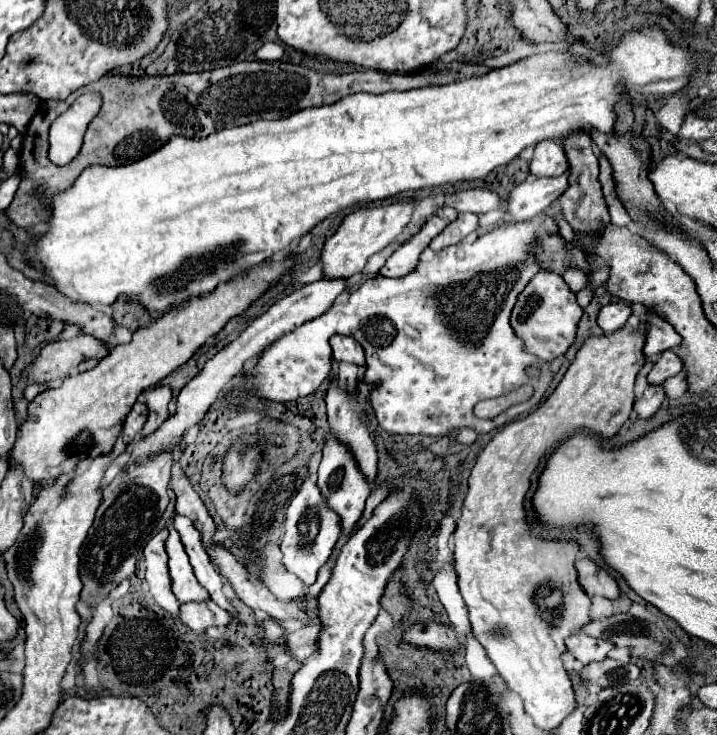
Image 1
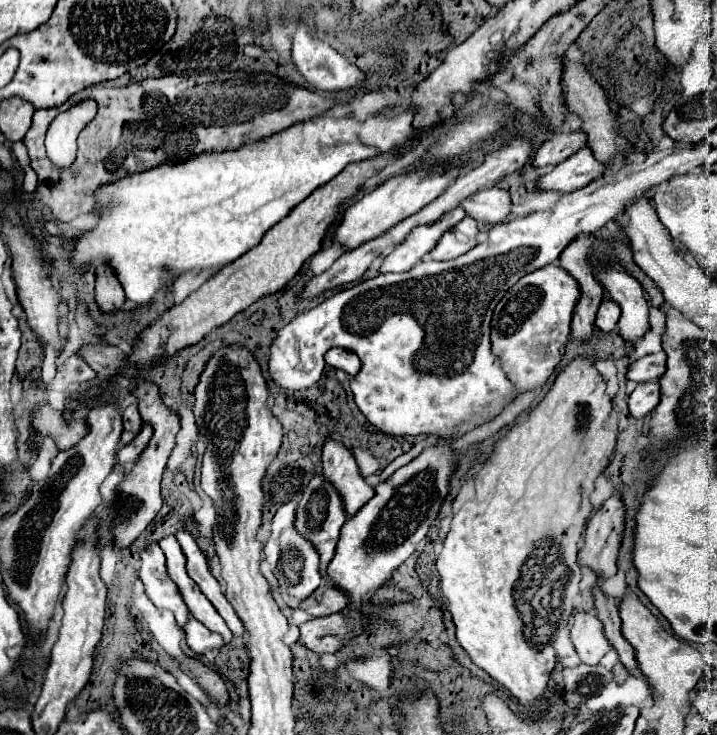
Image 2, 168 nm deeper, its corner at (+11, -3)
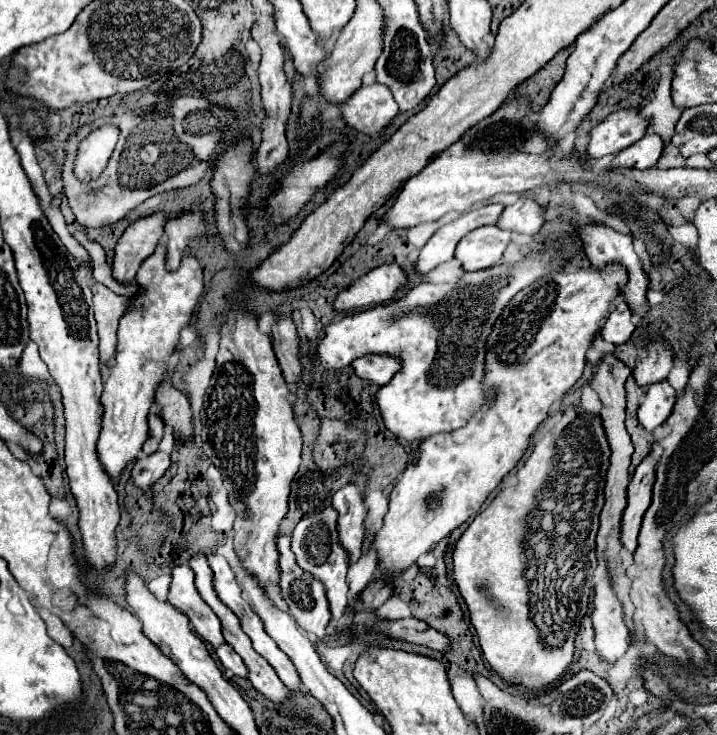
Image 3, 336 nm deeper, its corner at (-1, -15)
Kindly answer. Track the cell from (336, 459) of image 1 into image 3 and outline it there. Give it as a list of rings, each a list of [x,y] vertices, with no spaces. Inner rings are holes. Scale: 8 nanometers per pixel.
[[[323,510],[315,516],[303,518],[293,534],[291,534],[291,550],[295,554],[297,564],[305,570],[311,572],[311,576],[315,576],[323,586],[325,586],[325,596],[329,600],[329,610],[333,616],[333,622],[337,622],[343,616],[343,610],[347,606],[347,568],[349,568],[349,560],[347,560],[347,552],[341,548],[339,544],[339,534],[337,534],[337,512],[335,510]]]

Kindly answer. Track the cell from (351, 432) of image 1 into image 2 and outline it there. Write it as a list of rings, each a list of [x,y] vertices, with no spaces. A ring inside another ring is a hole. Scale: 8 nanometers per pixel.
[[[327,436],[323,444],[321,462],[323,462],[323,476],[329,482],[333,482],[339,494],[343,496],[345,510],[349,516],[353,516],[363,504],[367,504],[373,498],[375,492],[361,476],[357,460],[353,458],[345,442]]]

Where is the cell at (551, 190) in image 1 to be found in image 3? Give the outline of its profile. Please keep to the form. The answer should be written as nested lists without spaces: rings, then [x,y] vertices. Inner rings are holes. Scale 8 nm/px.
[[[645,134],[639,142],[631,144],[629,148],[621,150],[615,160],[613,160],[613,168],[619,166],[627,166],[627,168],[653,168],[661,156],[663,150],[663,140],[657,134]]]

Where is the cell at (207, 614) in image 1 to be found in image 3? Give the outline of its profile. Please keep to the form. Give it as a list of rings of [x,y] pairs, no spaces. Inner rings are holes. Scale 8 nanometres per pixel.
[[[229,644],[219,646],[215,652],[217,652],[217,656],[219,656],[223,668],[231,670],[237,678],[247,678],[247,666],[243,664],[241,656],[239,656],[239,654],[229,646]]]

